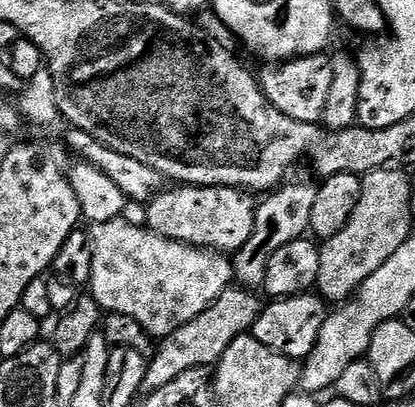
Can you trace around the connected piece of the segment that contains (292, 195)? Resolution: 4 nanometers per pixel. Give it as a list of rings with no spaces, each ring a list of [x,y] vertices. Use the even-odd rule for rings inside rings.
[[[288,183],[278,186],[276,190],[262,198],[265,200],[257,203],[255,229],[251,229],[247,245],[243,245],[232,256],[233,278],[246,289],[264,288],[267,265],[271,265],[271,257],[275,257],[275,253],[279,253],[283,245],[291,245],[291,241],[302,238],[309,231],[317,187],[309,183]]]

